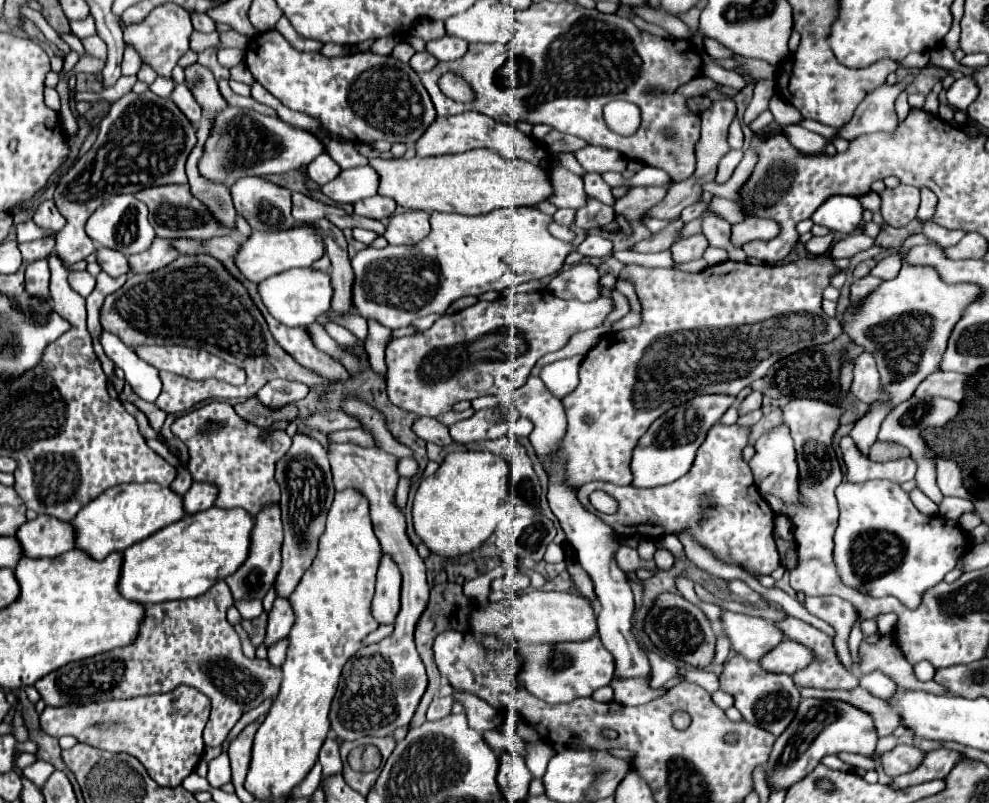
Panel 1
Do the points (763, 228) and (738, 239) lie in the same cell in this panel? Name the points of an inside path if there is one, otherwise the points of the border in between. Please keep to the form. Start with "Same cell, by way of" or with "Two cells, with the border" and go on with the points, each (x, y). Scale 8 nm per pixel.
Same cell, by way of (750, 233)

